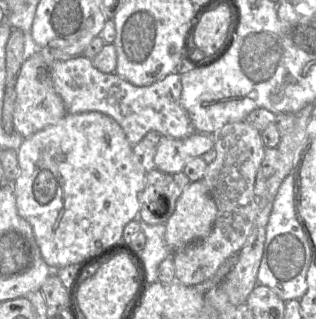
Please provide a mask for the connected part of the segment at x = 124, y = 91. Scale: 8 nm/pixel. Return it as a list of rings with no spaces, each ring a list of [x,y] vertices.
[[[78,55],[53,63],[52,82],[56,92],[64,102],[67,114],[93,111],[103,113],[114,119],[120,125],[131,145],[136,145],[141,142],[149,131],[157,131],[163,137],[172,139],[183,139],[197,132],[187,111],[181,104],[182,83],[181,75],[177,72],[172,72],[151,85],[136,86],[121,78],[116,72],[101,72],[94,66],[92,60],[84,55]]]

